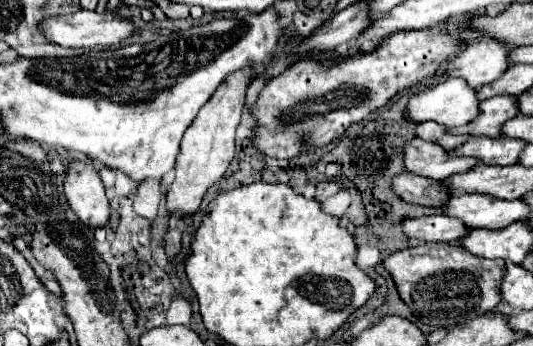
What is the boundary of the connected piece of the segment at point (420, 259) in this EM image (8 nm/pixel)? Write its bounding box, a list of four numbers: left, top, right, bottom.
[384,243,506,327]

